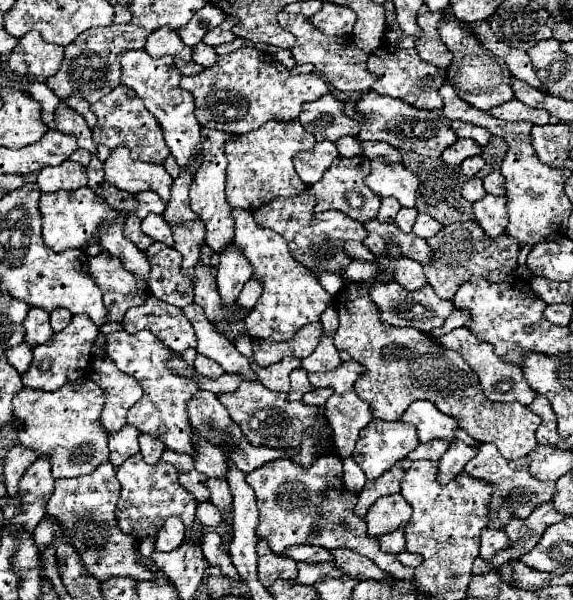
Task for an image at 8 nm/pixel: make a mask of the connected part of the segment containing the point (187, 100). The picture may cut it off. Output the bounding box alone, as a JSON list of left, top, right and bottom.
[119,49,201,171]

